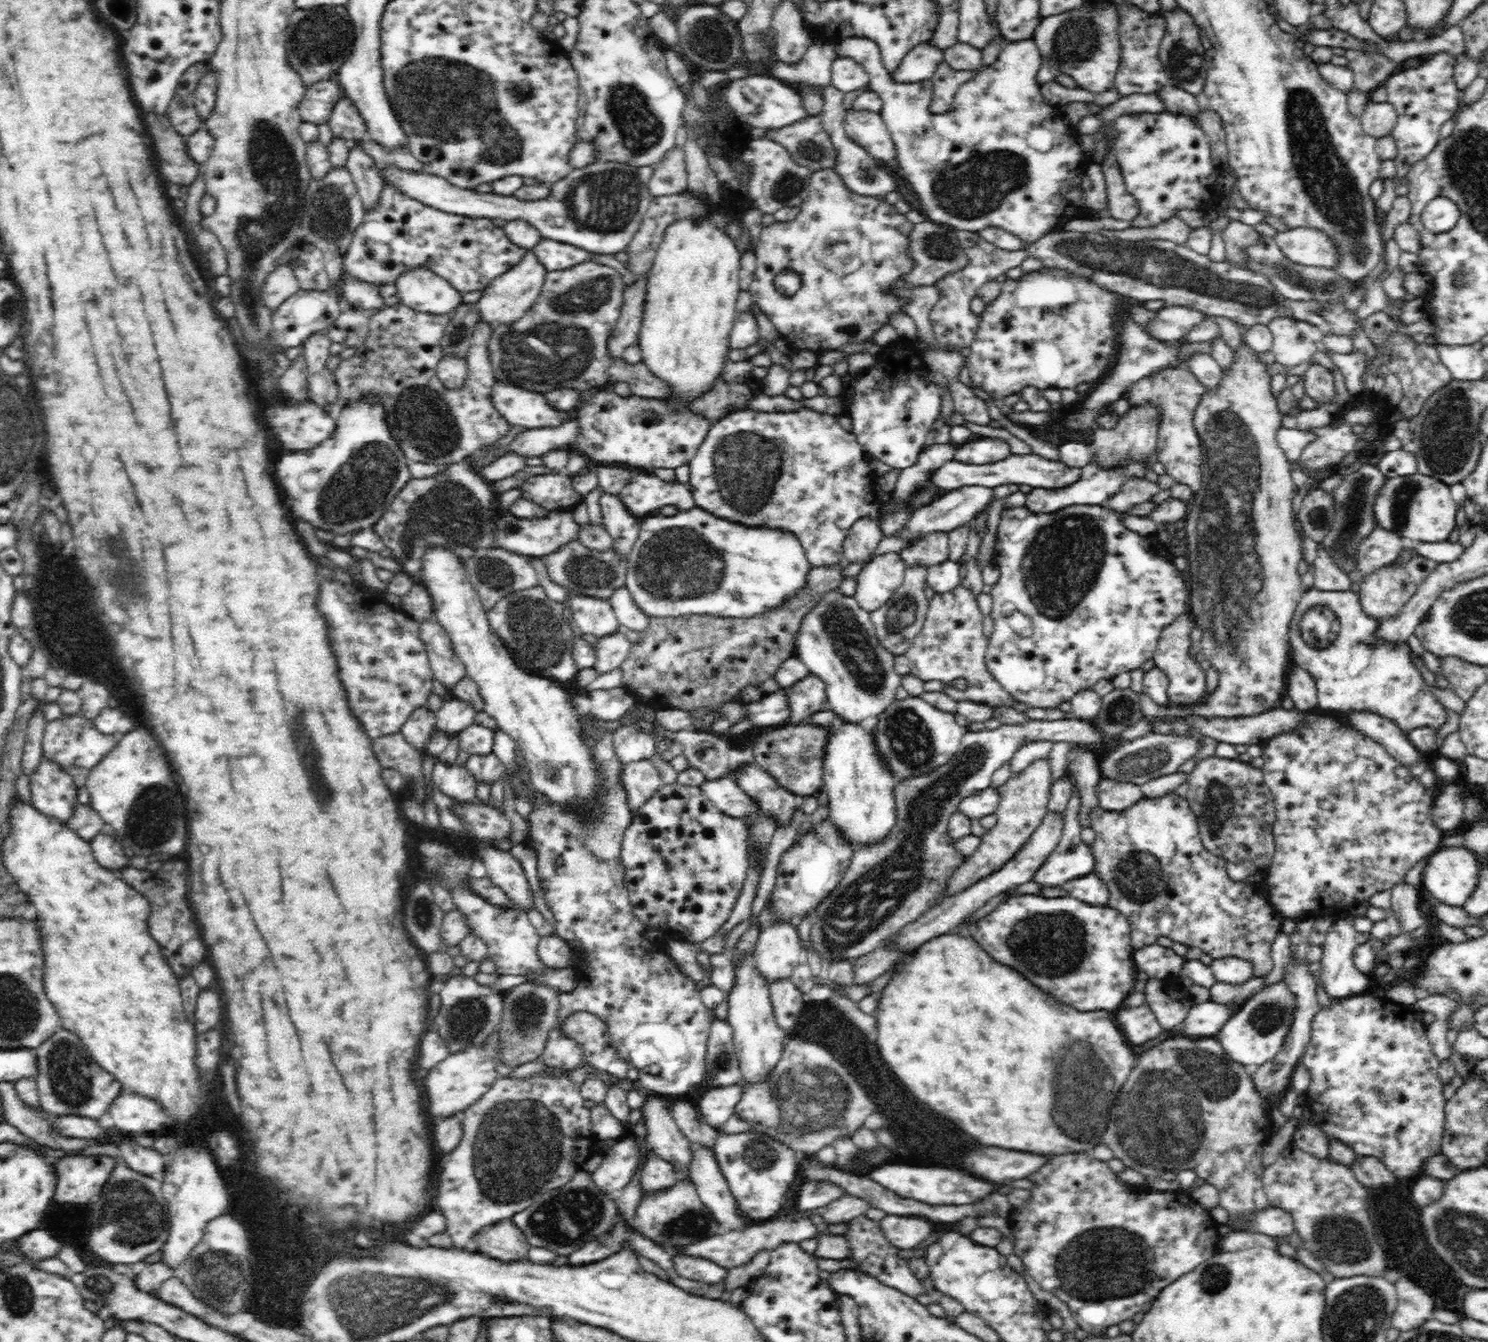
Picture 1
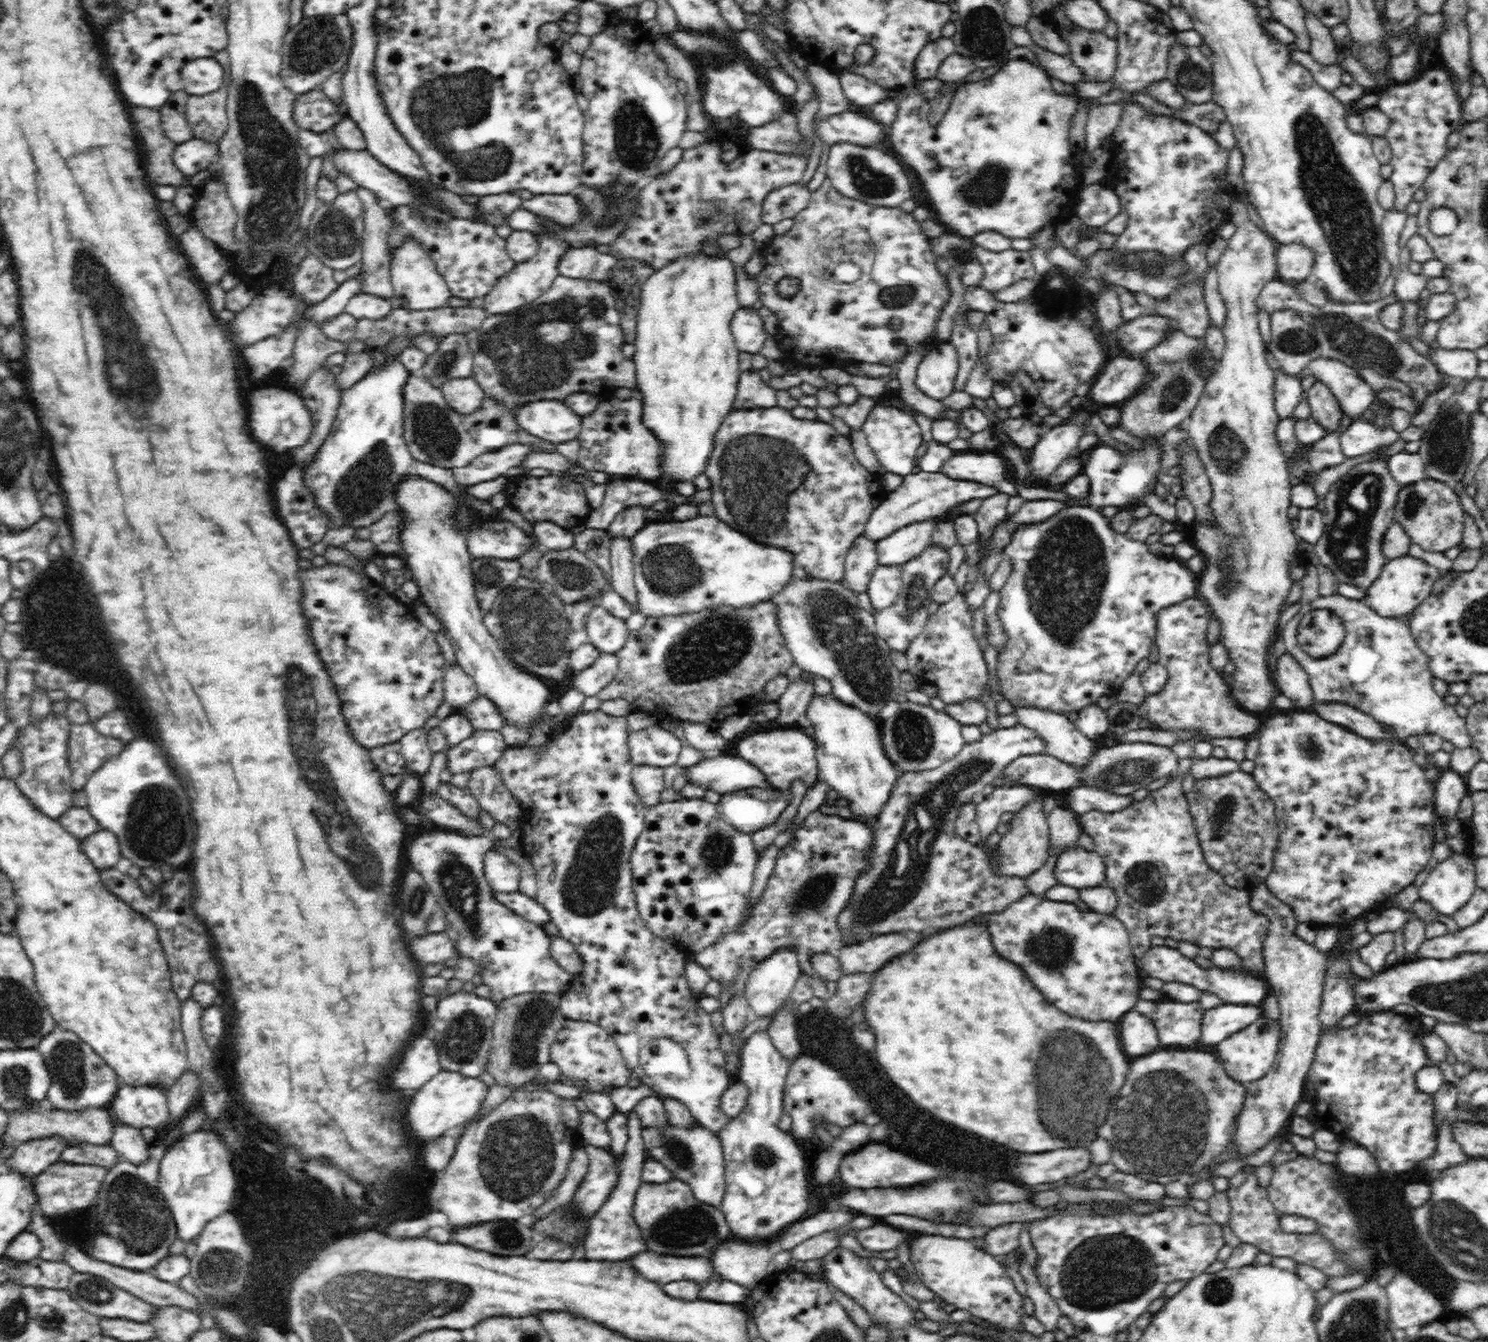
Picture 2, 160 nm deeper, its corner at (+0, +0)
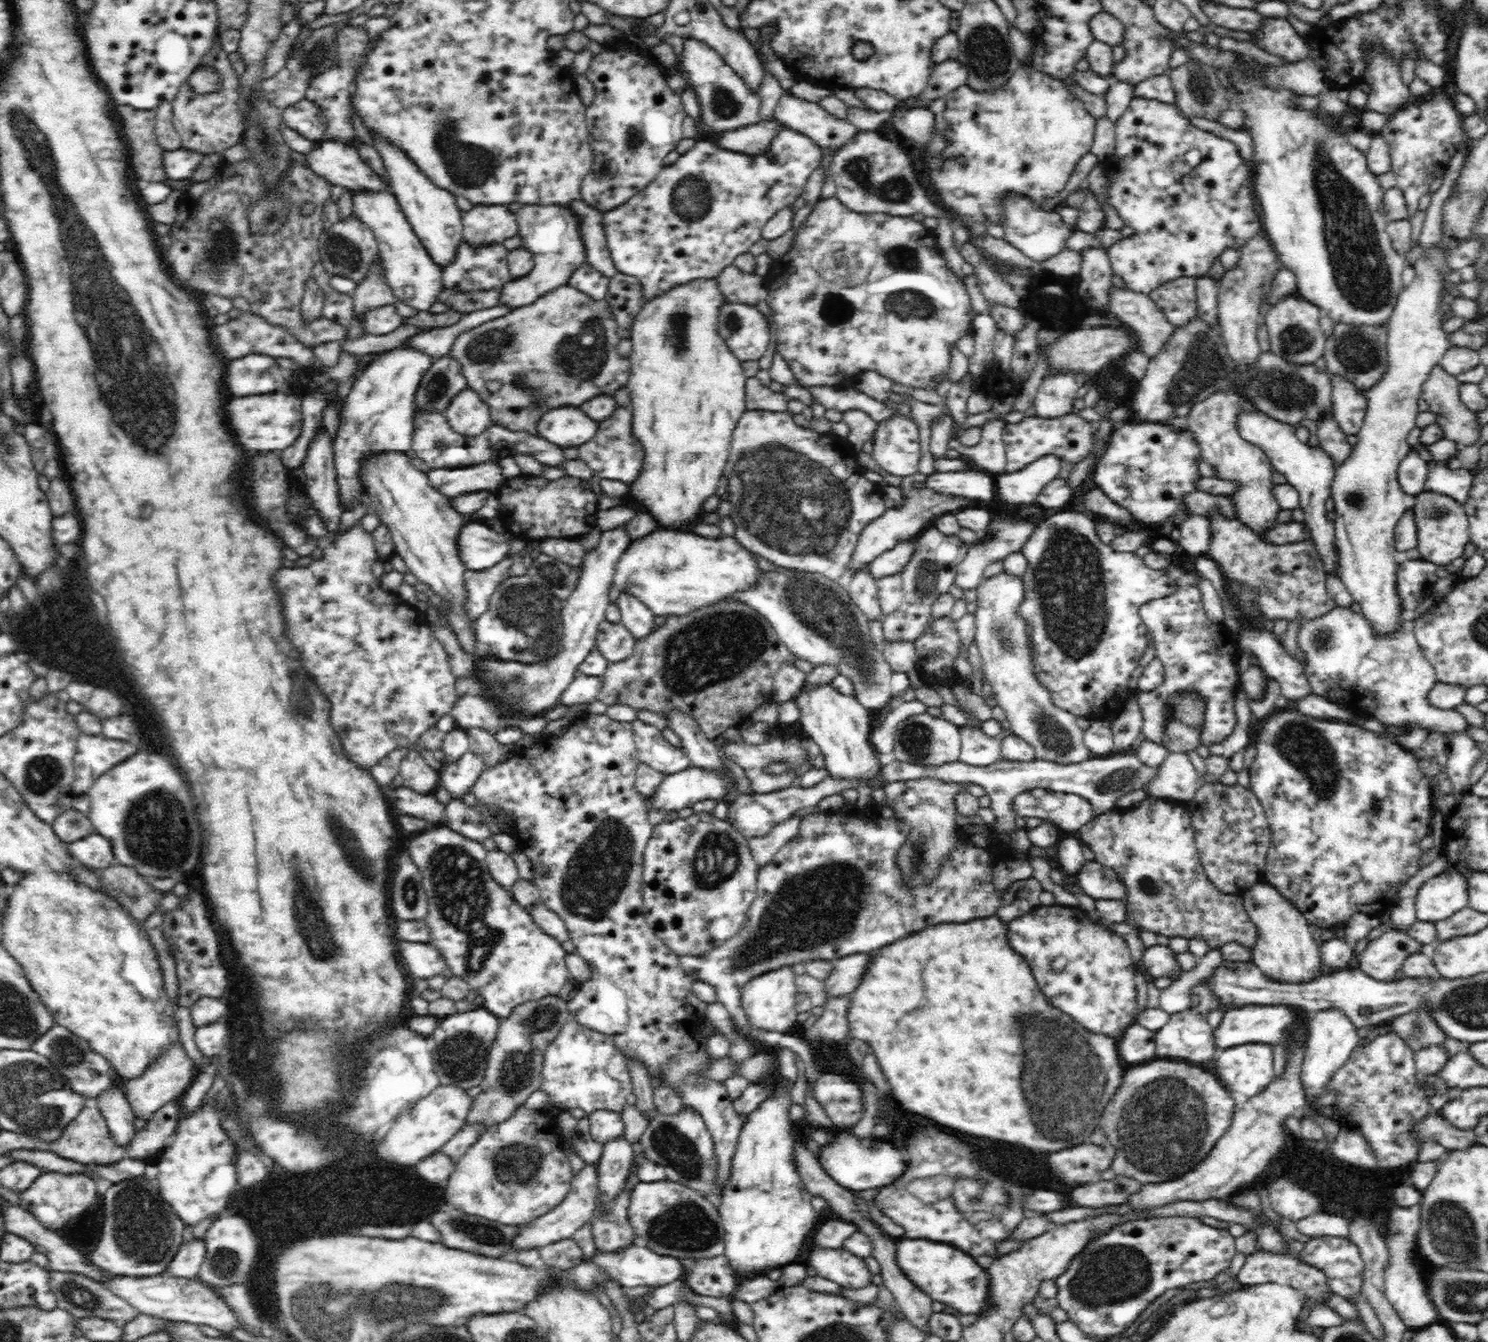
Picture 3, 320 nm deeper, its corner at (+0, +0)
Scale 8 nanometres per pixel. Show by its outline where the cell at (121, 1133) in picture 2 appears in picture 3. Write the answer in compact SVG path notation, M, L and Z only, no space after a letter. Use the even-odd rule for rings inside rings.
M118 1078L106 1090L102 1090L91 1101L91 1104L96 1106L96 1109L102 1113L102 1117L106 1119L110 1136L116 1144L122 1147L132 1140L132 1136L137 1130L135 1127L135 1112L123 1091L121 1079Z

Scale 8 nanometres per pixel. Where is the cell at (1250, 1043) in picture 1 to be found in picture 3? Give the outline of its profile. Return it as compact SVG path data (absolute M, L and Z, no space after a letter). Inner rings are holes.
M1246 1043L1218 1052L1214 1068L1229 1092L1255 1097L1272 1082L1272 1047L1266 1043Z

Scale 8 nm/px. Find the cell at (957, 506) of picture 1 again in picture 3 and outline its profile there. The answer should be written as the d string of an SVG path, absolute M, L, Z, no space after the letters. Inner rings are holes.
M916 537L898 543L895 547L888 549L882 556L878 556L872 564L868 566L868 573L878 580L888 575L898 574L911 560L916 546Z

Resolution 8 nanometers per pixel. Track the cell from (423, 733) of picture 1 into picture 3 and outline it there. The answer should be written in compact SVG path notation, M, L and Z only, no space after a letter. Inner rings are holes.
M411 746L409 754L405 756L399 774L404 779L403 787L418 794L434 794L440 786L440 775L426 764L414 746Z

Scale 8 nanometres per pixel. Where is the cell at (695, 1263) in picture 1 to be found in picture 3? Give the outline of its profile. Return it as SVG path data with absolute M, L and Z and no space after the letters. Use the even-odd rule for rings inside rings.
M643 1243L631 1245L629 1248L614 1253L596 1250L590 1258L594 1263L599 1264L599 1267L603 1268L603 1271L607 1272L607 1275L610 1275L614 1281L620 1283L622 1287L628 1287L628 1289L637 1286L650 1288L665 1286L676 1280L682 1280L685 1272L679 1259L655 1254Z

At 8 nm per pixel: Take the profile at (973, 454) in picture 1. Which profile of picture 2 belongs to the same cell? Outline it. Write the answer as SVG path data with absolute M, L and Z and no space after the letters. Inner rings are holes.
M964 451L952 455L940 473L951 479L972 480L995 487L996 492L1009 496L1018 494L1016 483L1004 477L1006 460L1003 454Z

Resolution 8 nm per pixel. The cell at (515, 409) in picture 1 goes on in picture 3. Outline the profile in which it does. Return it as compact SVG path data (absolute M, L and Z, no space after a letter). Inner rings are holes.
M573 406L557 407L541 416L537 424L540 437L561 447L577 447L588 442L598 424Z

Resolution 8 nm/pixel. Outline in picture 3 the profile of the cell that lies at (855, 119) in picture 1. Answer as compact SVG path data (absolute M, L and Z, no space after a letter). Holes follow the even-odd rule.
M790 90L782 92L776 107L773 110L774 120L782 128L795 130L811 138L822 149L836 149L841 147L844 142L848 142L859 131L847 120L839 120L830 115L819 103L806 101L794 96Z

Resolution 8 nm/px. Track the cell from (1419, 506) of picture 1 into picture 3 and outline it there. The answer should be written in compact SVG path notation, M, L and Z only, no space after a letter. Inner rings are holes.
M1421 491L1415 497L1416 504L1412 509L1417 526L1418 556L1426 562L1451 570L1452 562L1463 557L1469 542L1469 520L1464 507L1451 495L1435 491Z

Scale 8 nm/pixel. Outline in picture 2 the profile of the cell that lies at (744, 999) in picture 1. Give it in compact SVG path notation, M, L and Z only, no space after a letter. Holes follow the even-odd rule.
M756 1032L754 1036L750 1036L742 1048L742 1064L740 1064L738 1078L743 1082L749 1090L747 1105L740 1114L737 1114L728 1125L726 1125L719 1132L719 1139L723 1148L723 1159L725 1164L725 1193L722 1202L720 1202L719 1209L724 1213L724 1218L728 1223L731 1230L731 1237L738 1239L747 1239L748 1243L767 1243L773 1240L778 1235L785 1231L792 1223L798 1222L806 1218L808 1210L810 1210L810 1182L808 1181L808 1174L806 1173L806 1163L808 1155L800 1147L800 1142L794 1138L787 1130L780 1129L778 1123L784 1114L784 1093L786 1088L786 1077L789 1071L791 1062L785 1059L780 1051L776 1049L775 1045L771 1042L771 1036L766 1032Z

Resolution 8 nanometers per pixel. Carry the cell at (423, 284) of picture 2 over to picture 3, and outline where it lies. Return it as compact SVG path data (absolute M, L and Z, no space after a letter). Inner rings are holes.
M368 190L352 191L352 210L354 214L374 233L374 238L379 245L380 259L385 270L385 279L394 295L399 301L418 311L428 311L436 302L444 290L442 284L442 269L434 261L424 248L415 231L407 221L403 210L399 206L397 198L389 190L369 192ZM406 288L412 288L414 294L406 295Z

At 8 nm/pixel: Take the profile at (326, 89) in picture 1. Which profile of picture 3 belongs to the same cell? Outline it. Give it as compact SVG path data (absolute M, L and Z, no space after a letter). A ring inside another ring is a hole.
M300 99L284 109L283 123L302 137L320 142L327 132L327 119L322 108L311 99Z

